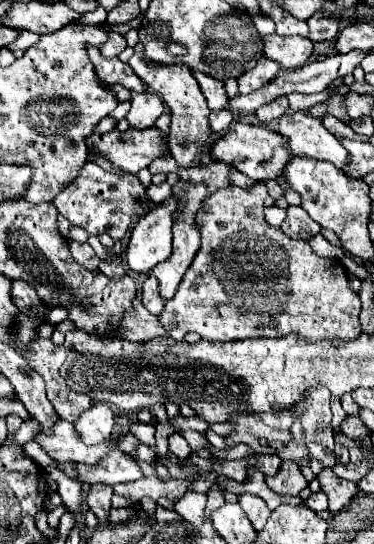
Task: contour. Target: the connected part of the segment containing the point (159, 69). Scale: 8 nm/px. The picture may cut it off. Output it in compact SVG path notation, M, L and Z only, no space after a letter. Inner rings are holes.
M133 54L133 58L129 60L129 66L133 68L133 72L143 80L143 84L149 90L153 90L155 94L159 94L163 98L163 102L171 110L171 130L169 130L171 156L177 160L177 164L181 168L189 168L195 162L199 162L203 152L209 152L213 148L215 138L213 138L213 130L209 126L211 110L205 102L199 82L193 78L193 72L185 64L157 64L157 62L149 64L139 54Z

